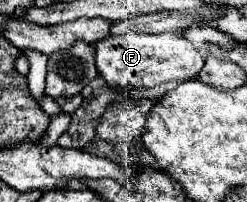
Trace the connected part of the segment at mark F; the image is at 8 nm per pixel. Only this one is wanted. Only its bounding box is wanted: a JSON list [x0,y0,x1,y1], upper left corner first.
[96,33,204,89]

